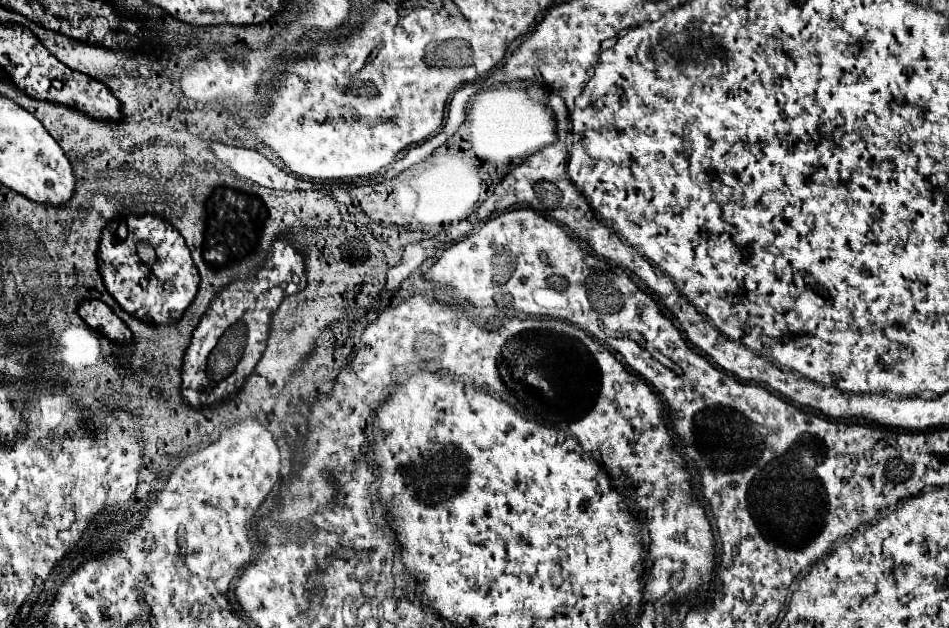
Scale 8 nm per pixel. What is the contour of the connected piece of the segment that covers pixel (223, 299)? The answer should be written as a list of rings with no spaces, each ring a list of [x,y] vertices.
[[[275,239],[265,261],[259,265],[253,277],[231,281],[221,293],[217,293],[201,317],[201,323],[193,331],[191,345],[183,359],[183,399],[193,407],[215,405],[243,385],[261,359],[267,337],[271,315],[287,295],[299,293],[307,285],[305,255],[293,249],[287,239]]]

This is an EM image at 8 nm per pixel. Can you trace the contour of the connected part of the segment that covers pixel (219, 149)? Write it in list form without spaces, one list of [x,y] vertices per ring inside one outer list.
[[[211,141],[209,143],[209,147],[211,147],[211,151],[215,153],[215,157],[217,159],[221,159],[225,165],[229,165],[239,177],[243,177],[243,179],[251,179],[251,181],[255,181],[257,185],[263,185],[263,187],[271,187],[271,189],[283,189],[283,191],[293,191],[293,189],[305,189],[305,181],[303,179],[312,180],[316,183],[326,183],[328,181],[338,181],[335,179],[326,180],[326,181],[315,181],[314,179],[308,177],[301,177],[299,175],[295,175],[295,173],[287,173],[285,169],[281,169],[281,167],[277,167],[275,163],[271,163],[265,155],[261,155],[259,151],[255,151],[255,149],[243,149],[243,147],[231,147],[231,145],[223,145],[223,143],[219,143],[219,141]]]

